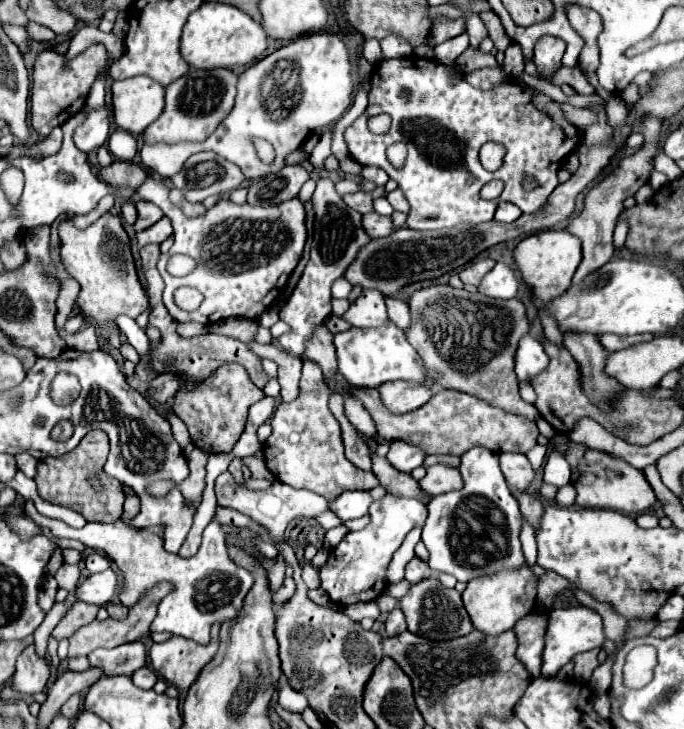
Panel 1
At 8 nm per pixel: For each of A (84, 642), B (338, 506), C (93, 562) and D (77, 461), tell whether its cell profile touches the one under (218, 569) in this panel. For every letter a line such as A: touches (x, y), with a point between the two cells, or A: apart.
A: touches (159, 601)
B: apart
C: touches (104, 553)
D: touches (103, 521)

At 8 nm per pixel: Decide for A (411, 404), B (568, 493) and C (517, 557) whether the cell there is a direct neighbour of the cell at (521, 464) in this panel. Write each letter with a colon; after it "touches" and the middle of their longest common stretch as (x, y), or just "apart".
A: apart
B: apart
C: touches (502, 473)

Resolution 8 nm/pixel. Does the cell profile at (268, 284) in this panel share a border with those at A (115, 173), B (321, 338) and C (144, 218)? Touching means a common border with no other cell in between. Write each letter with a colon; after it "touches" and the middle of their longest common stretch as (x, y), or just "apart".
A: touches (143, 181)
B: apart
C: touches (152, 203)

